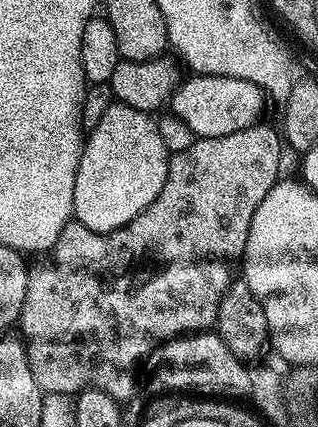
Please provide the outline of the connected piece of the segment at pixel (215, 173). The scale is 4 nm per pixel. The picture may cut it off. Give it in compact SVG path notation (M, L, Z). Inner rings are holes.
M259 123L244 131L236 131L232 135L195 139L192 147L188 147L188 151L180 151L171 156L168 179L164 179L164 187L160 191L160 195L156 195L153 203L144 207L144 211L140 211L140 215L136 215L136 219L132 219L124 227L114 229L110 233L97 233L76 220L71 220L69 225L64 226L49 254L50 262L47 265L33 266L30 269L28 291L24 295L24 307L20 318L20 329L22 325L20 337L26 346L28 363L32 367L32 379L36 379L43 394L77 395L83 393L85 389L99 389L107 393L113 401L125 403L133 395L134 388L138 385L138 377L134 374L138 369L138 364L141 361L145 362L159 345L173 341L176 337L209 330L217 322L218 308L221 307L222 297L225 296L236 277L234 264L237 266L243 260L253 213L260 206L261 200L272 191L274 185L280 180L278 168L282 165L284 141L279 130L275 126L274 129L270 125Z

